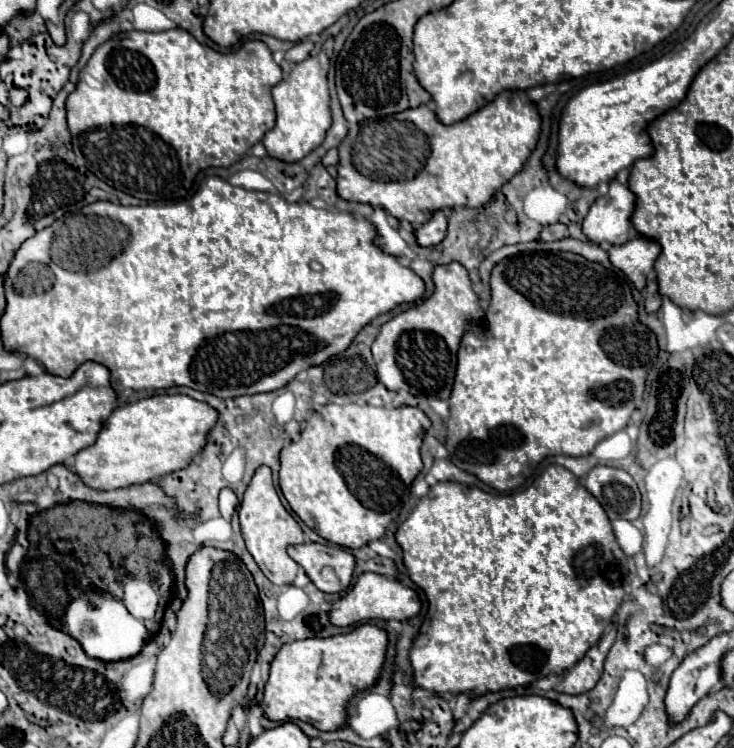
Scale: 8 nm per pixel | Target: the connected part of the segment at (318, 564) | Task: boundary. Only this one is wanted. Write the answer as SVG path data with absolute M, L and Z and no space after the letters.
M304 543L288 547L288 555L304 567L306 575L312 583L324 593L342 593L350 587L352 571L354 571L354 555L334 547L320 543Z

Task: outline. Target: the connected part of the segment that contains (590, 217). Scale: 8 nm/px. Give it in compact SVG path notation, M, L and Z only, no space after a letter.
M612 179L610 191L598 197L584 217L582 231L594 243L624 245L638 234L630 222L636 195L628 185Z

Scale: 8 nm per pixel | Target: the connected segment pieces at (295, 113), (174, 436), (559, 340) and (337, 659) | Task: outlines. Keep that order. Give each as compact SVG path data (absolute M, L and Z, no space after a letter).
M320 51L318 55L296 63L290 75L272 87L272 97L276 103L276 125L262 139L270 157L294 163L306 157L312 149L316 149L324 141L326 131L332 125L328 67L330 67L328 55Z
M154 395L126 403L110 415L96 443L76 453L74 471L88 487L102 491L156 481L158 477L188 467L202 453L218 415L214 407L188 395Z
M524 251L500 261L492 269L490 287L492 287L492 299L486 311L488 329L480 329L472 325L472 331L468 331L460 343L458 369L450 395L450 419L446 421L446 429L448 429L446 447L450 453L450 461L456 467L474 473L478 479L482 479L484 483L492 485L498 491L512 491L520 487L534 473L536 465L542 459L550 455L570 455L570 457L588 455L592 453L598 441L606 439L608 435L628 425L632 411L638 407L636 401L638 403L642 401L646 375L656 363L658 343L656 343L656 335L646 325L638 323L638 305L632 297L632 291L628 289L630 287L628 279L614 265L606 267L596 261L584 259L582 255L566 253L566 251Z
M364 623L346 635L334 635L334 637L326 637L326 639L314 637L314 639L286 643L276 653L276 657L270 665L270 679L264 687L264 699L260 703L260 707L264 709L264 715L272 721L300 719L300 721L314 725L320 731L336 731L336 729L344 727L346 725L344 713L346 713L348 701L358 691L364 691L364 689L376 685L380 671L382 671L384 657L386 657L386 647L388 647L388 633L370 623Z

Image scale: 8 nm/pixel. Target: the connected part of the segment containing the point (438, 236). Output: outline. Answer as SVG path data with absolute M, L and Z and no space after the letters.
M436 211L428 223L424 223L420 229L416 229L416 241L422 247L438 245L446 237L446 227L448 219L444 211Z

